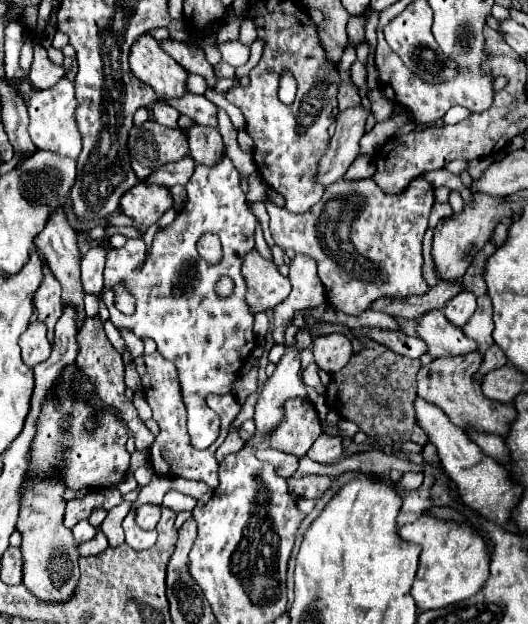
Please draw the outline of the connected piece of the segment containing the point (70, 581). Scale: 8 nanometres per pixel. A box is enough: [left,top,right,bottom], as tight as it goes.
[16,477,78,601]

